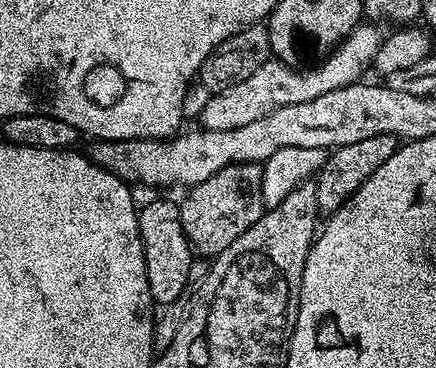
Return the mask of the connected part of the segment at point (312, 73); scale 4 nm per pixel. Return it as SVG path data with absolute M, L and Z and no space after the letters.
M358 24L328 58L312 68L294 68L284 62L270 60L252 76L247 76L243 84L235 84L235 88L227 88L221 94L212 95L199 116L200 125L207 130L243 128L243 124L251 124L251 120L263 120L263 116L287 104L303 104L307 100L315 100L315 96L354 85L360 79L357 77L372 67L373 58L381 46L383 34L377 30L380 29L373 24Z

